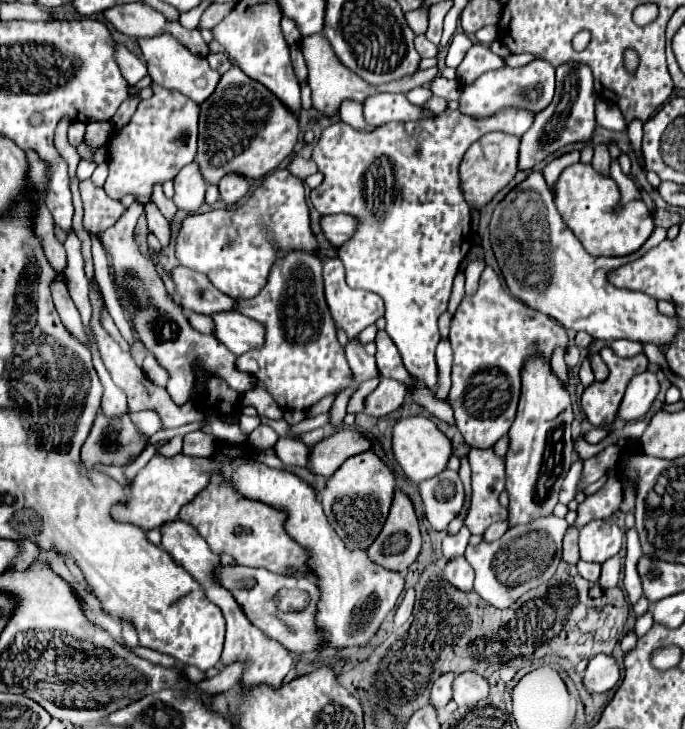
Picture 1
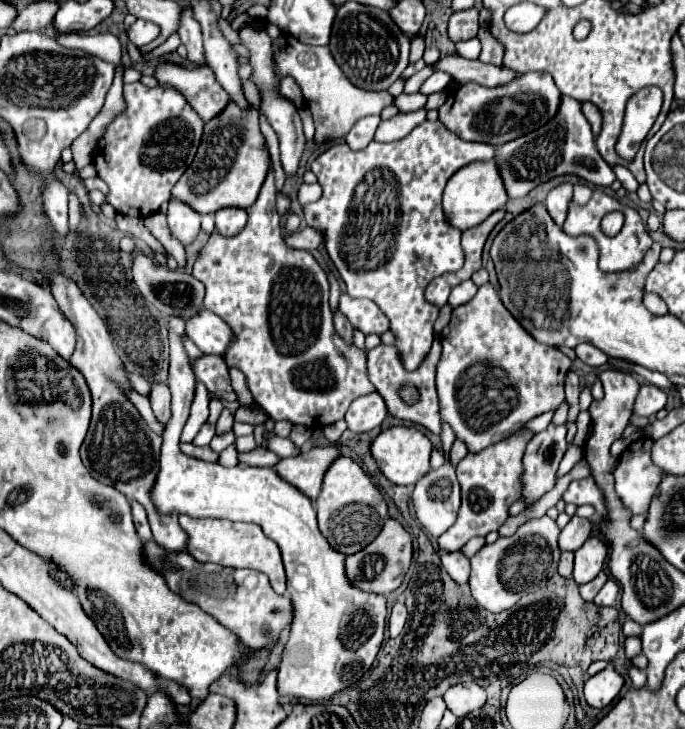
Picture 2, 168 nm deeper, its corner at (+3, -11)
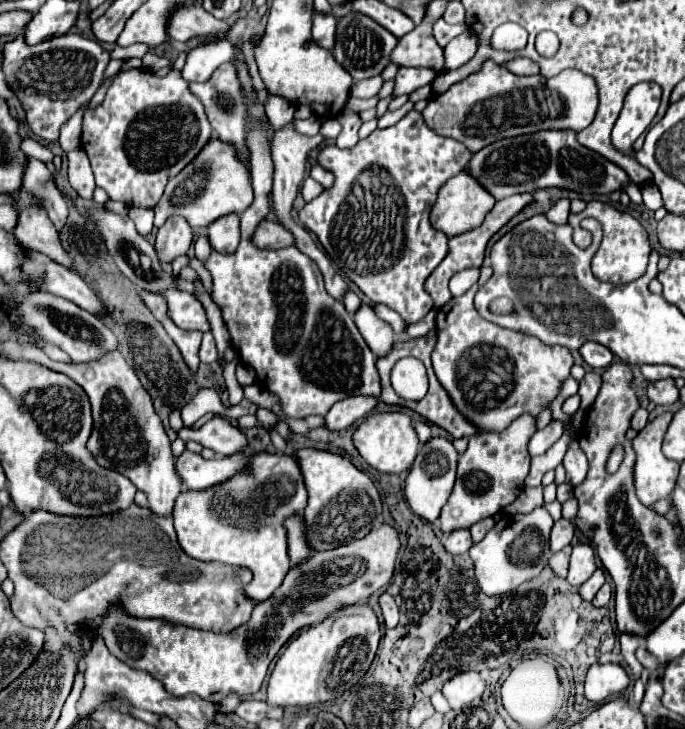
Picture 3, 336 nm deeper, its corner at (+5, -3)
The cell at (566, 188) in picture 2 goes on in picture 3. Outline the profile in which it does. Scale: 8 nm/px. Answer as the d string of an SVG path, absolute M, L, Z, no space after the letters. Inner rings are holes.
M560 199L560 201L546 213L546 217L550 219L550 223L556 223L556 225L568 223L568 215L570 215L570 201L568 201L568 199Z

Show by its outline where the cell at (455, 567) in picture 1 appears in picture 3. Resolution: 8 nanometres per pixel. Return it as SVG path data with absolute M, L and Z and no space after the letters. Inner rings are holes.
M452 531L448 537L444 537L444 547L446 547L446 551L452 553L452 555L466 553L466 551L472 547L470 531Z

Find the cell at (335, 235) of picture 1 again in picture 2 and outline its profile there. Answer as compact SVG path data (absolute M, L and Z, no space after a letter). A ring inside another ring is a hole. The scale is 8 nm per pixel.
M306 227L300 233L294 233L292 237L286 239L286 243L294 249L306 249L306 251L314 251L324 243L324 235L320 229L316 227Z

